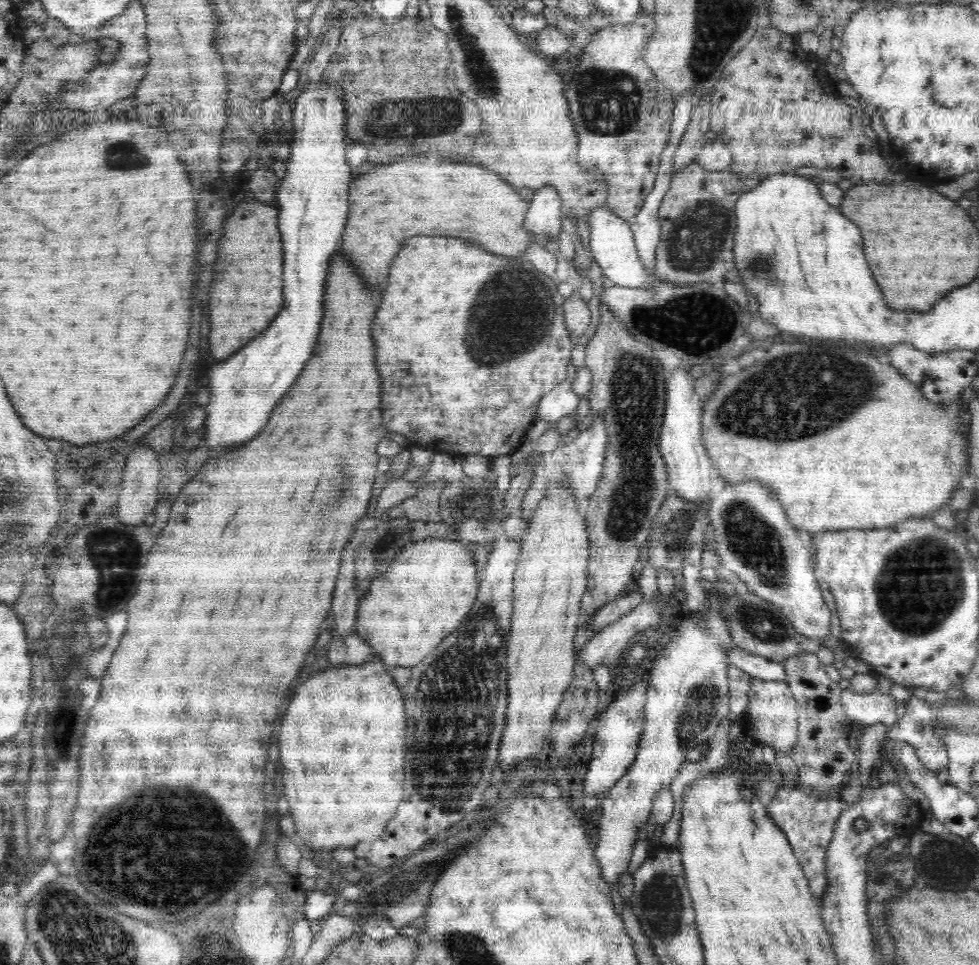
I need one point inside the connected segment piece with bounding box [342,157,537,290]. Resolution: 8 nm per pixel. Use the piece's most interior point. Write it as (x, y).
(392, 202)

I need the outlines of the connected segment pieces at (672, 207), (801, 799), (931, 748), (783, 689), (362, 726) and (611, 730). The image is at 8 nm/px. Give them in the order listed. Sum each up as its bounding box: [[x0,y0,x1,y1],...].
[[654,160,754,285],[766,782,847,902],[887,696,947,772],[741,677,798,756],[280,656,406,851],[582,677,647,796]]

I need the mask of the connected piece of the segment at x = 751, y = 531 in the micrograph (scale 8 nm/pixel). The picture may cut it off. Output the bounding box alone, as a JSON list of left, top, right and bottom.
[709,479,832,642]

